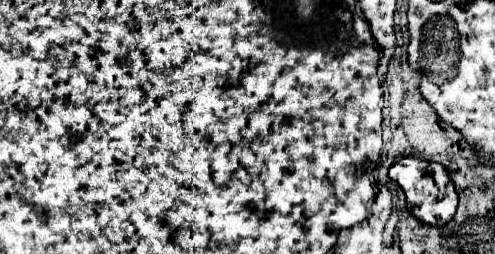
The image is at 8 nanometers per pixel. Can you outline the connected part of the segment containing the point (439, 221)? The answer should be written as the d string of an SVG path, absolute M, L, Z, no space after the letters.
M404 155L390 167L390 179L394 179L404 189L408 209L420 221L424 221L428 225L444 225L446 221L452 219L452 215L458 207L458 193L454 189L448 169L442 167L440 163L424 161L414 155Z

